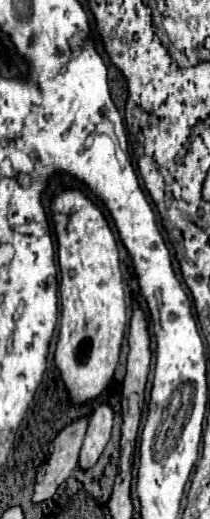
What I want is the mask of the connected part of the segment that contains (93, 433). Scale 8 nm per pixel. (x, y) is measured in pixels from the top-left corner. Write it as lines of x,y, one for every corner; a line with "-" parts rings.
102,402
88,424
88,432
86,432
86,440
80,452
80,466
82,468
90,468
102,454
106,442
110,440
110,432
112,432
112,406
108,402

